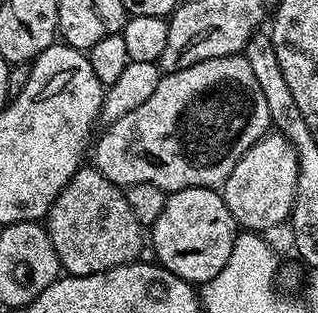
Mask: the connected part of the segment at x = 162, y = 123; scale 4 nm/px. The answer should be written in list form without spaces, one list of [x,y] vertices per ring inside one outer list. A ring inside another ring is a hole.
[[[232,55],[205,59],[160,76],[157,91],[153,91],[153,95],[149,95],[141,107],[130,109],[106,128],[99,142],[97,137],[93,145],[94,168],[114,185],[126,187],[133,183],[153,183],[153,187],[161,187],[172,194],[189,187],[218,190],[225,179],[229,179],[229,171],[237,167],[237,159],[241,159],[241,155],[245,155],[253,143],[267,136],[272,123],[264,92],[252,68],[243,55]]]

